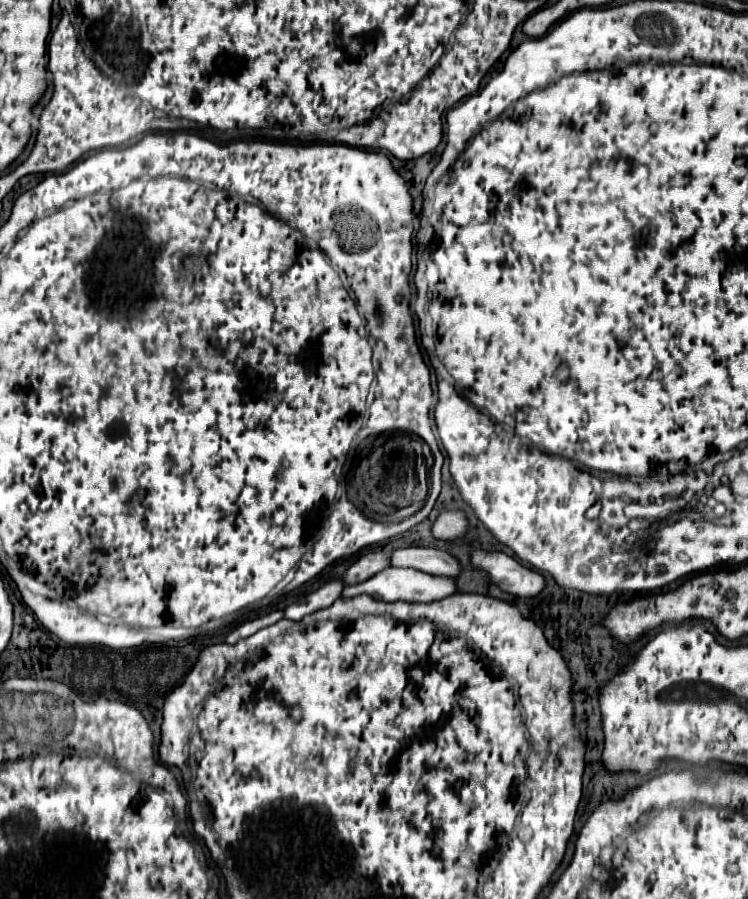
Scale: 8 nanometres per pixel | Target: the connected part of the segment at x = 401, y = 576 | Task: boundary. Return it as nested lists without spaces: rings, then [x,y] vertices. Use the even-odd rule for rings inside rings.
[[[386,569],[386,571],[380,571],[378,575],[362,581],[362,583],[356,583],[356,585],[350,585],[344,589],[344,595],[342,597],[354,597],[354,595],[370,595],[374,599],[382,599],[382,601],[420,601],[420,603],[426,603],[426,601],[436,601],[436,599],[442,599],[442,597],[450,597],[454,593],[458,593],[458,587],[456,587],[456,579],[454,577],[434,577],[434,575],[426,575],[422,571],[414,571],[414,569]]]

